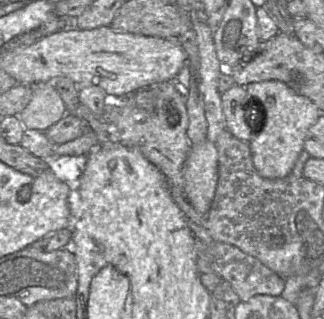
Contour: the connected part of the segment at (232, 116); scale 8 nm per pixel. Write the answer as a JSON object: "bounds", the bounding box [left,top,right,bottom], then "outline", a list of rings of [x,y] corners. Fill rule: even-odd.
{"bounds":[221,84,260,142],"outline":[[[234,84],[221,94],[222,109],[226,121],[226,129],[237,139],[250,142],[260,132],[258,125],[253,125],[247,109],[247,91],[245,87]]]}

